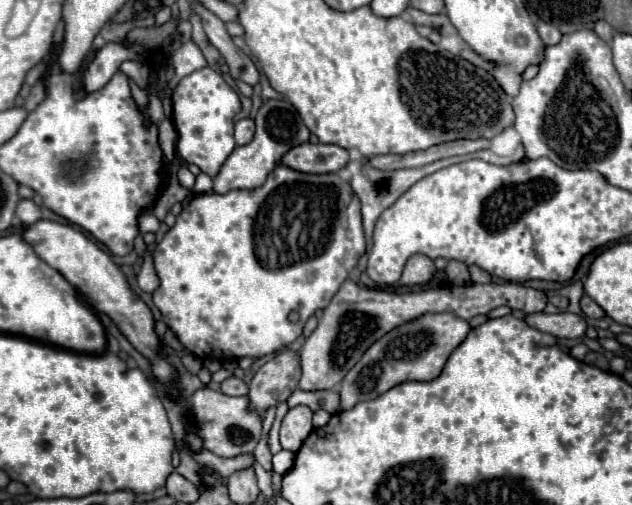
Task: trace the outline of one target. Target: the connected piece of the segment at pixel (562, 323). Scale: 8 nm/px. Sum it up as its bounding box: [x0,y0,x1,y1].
[526,313,586,339]

